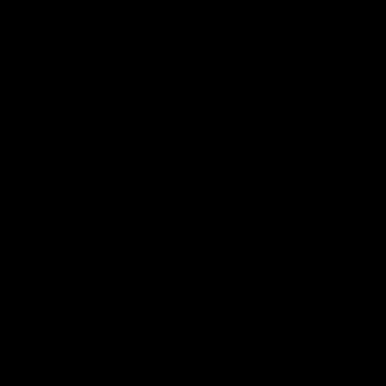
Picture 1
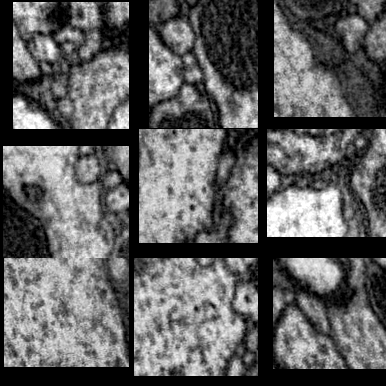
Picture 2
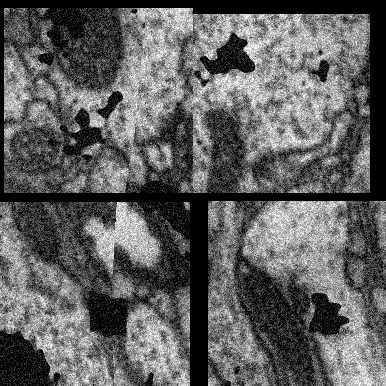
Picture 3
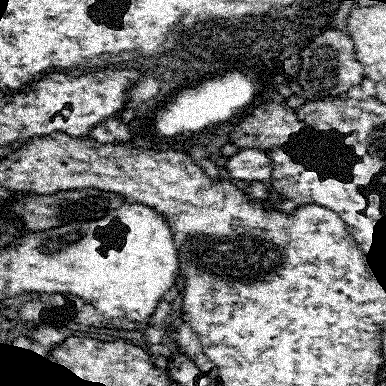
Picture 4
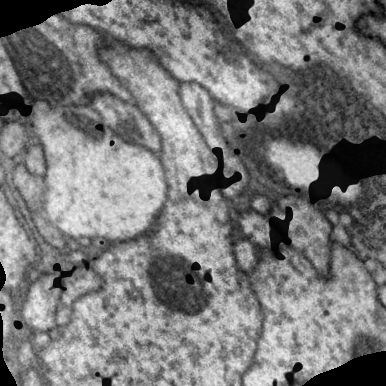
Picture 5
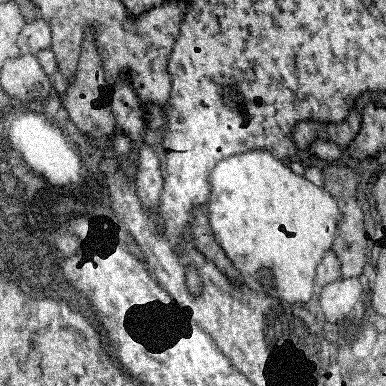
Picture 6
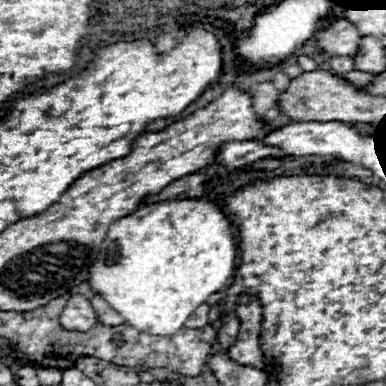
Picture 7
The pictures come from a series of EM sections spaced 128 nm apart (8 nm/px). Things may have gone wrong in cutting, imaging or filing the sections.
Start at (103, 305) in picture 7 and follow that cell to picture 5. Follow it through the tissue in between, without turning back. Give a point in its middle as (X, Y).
(34, 162)

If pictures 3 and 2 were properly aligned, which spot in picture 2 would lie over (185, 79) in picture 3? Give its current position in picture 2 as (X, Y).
(191, 202)

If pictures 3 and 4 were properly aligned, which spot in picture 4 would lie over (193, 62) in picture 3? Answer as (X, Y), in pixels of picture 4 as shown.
(310, 250)

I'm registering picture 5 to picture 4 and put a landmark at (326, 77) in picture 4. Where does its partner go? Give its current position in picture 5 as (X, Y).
(366, 229)

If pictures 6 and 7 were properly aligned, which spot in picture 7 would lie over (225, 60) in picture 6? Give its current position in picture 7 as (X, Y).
(321, 241)

